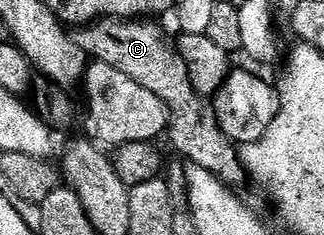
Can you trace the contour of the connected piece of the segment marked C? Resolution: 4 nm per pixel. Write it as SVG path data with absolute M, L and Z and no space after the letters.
M103 18L100 22L86 24L76 31L75 41L77 46L92 61L111 64L111 68L119 68L126 76L131 76L135 84L143 84L147 92L155 92L159 100L169 110L169 129L167 138L173 141L173 146L192 165L207 168L226 184L246 181L247 171L241 164L241 155L238 147L229 141L229 137L219 128L219 120L213 111L212 101L193 87L193 77L189 75L188 64L181 59L181 55L174 43L156 26L153 20L126 20L124 18Z

